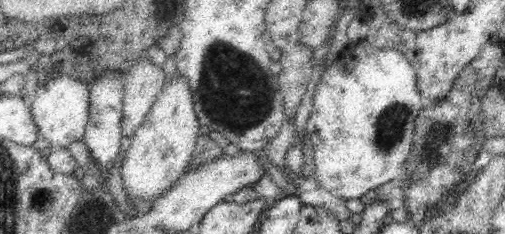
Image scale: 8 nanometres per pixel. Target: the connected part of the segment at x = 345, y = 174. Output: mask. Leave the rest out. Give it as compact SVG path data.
M353 43L330 67L321 75L317 83L317 89L313 96L313 108L308 118L305 133L313 145L314 173L312 177L318 180L326 191L332 194L349 199L358 199L371 189L376 189L384 183L396 180L399 174L405 172L405 162L412 149L415 119L420 110L424 108L422 97L417 89L416 70L403 53L396 50L384 50L373 47L364 47L362 43Z

